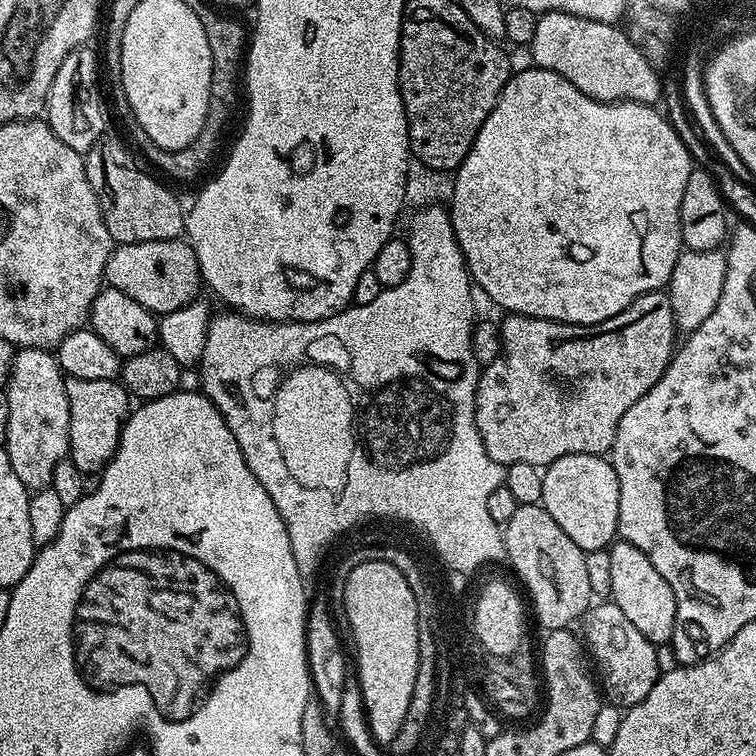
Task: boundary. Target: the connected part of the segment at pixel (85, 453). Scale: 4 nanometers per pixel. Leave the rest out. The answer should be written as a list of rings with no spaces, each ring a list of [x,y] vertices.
[[[67,377],[64,381],[66,386],[66,398],[70,402],[70,430],[68,431],[68,455],[67,459],[78,466],[86,474],[99,474],[104,467],[112,461],[112,455],[116,453],[116,447],[120,441],[120,435],[124,424],[128,421],[130,407],[130,393],[119,379],[103,380],[102,378],[74,378]]]

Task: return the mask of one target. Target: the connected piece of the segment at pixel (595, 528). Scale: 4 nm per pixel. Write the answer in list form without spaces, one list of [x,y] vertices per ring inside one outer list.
[[[566,454],[543,469],[540,504],[562,526],[574,546],[586,554],[608,548],[618,533],[618,474],[611,459],[594,454]]]

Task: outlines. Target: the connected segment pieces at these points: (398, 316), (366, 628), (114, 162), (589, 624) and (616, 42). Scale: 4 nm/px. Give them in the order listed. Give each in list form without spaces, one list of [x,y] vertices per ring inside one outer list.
[[[424,206],[417,212],[420,213],[412,220],[412,233],[406,236],[412,255],[410,274],[398,282],[398,286],[381,290],[374,302],[349,306],[330,318],[305,324],[253,320],[231,310],[224,310],[221,316],[213,315],[209,322],[205,349],[198,363],[199,387],[222,414],[246,458],[246,466],[254,470],[254,478],[266,486],[266,494],[270,494],[278,514],[282,514],[282,522],[286,522],[286,530],[290,534],[290,550],[294,550],[294,562],[298,562],[300,572],[312,567],[318,550],[324,546],[324,539],[332,536],[334,529],[341,528],[363,512],[403,514],[407,519],[416,520],[424,528],[430,529],[434,538],[438,539],[438,550],[444,552],[444,557],[454,556],[460,560],[460,568],[468,566],[468,562],[488,560],[493,554],[500,553],[500,538],[504,533],[501,525],[490,518],[486,502],[494,490],[502,487],[505,465],[490,458],[476,425],[476,391],[482,365],[472,345],[472,330],[478,323],[472,301],[474,285],[472,277],[468,275],[468,263],[464,260],[460,243],[452,229],[449,209],[444,206]]]
[[[384,561],[362,562],[350,570],[347,579],[347,617],[351,643],[356,643],[356,664],[360,667],[358,679],[368,728],[377,745],[388,746],[398,730],[402,730],[402,722],[406,722],[406,710],[410,710],[410,698],[414,694],[419,666],[418,610],[415,608],[414,592],[410,590],[402,571]]]
[[[105,134],[84,156],[86,178],[90,178],[90,186],[100,203],[102,218],[106,222],[106,230],[110,230],[110,238],[116,244],[130,242],[154,242],[155,240],[174,240],[183,237],[186,232],[186,212],[176,201],[176,196],[164,184],[159,184],[151,171],[143,172],[135,168],[136,160],[128,153],[128,148],[116,136]]]
[[[596,602],[582,617],[582,640],[586,651],[598,673],[603,695],[609,705],[616,705],[627,710],[642,702],[650,690],[654,690],[654,682],[660,677],[662,665],[657,645],[652,644],[637,628],[626,619],[626,614],[618,610],[611,602]]]
[[[545,12],[536,21],[530,45],[531,63],[562,74],[582,94],[595,100],[633,100],[655,105],[661,99],[661,77],[643,56],[627,31],[616,24],[603,24],[565,12]]]

